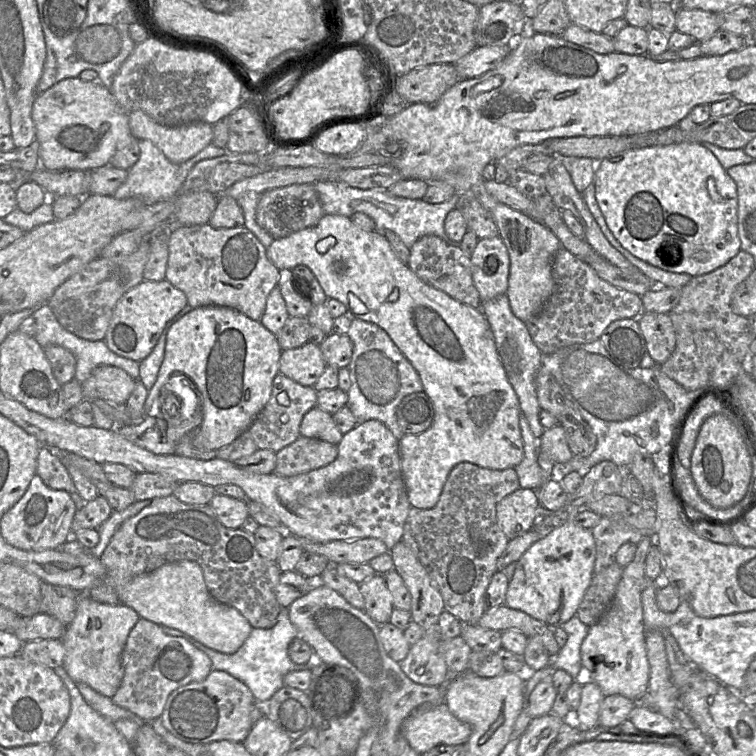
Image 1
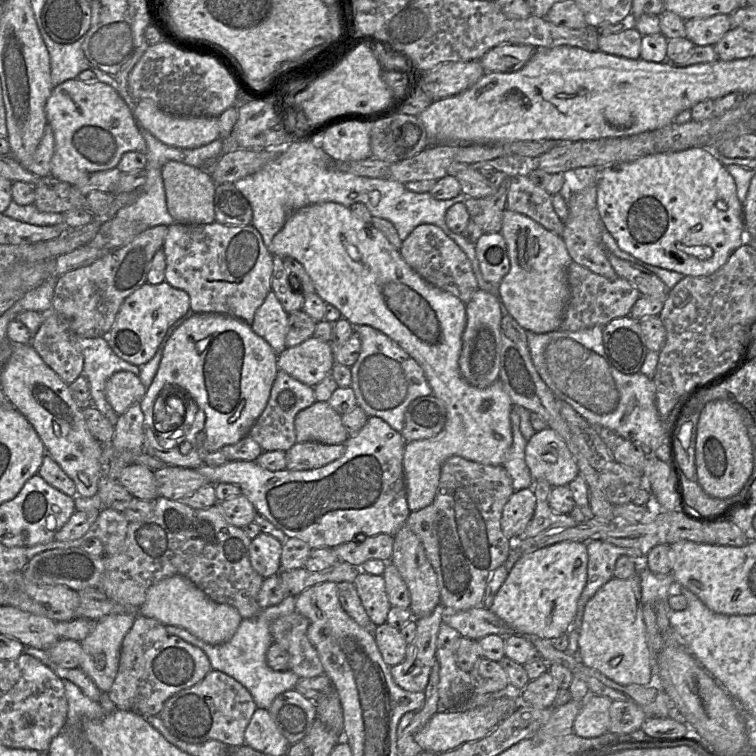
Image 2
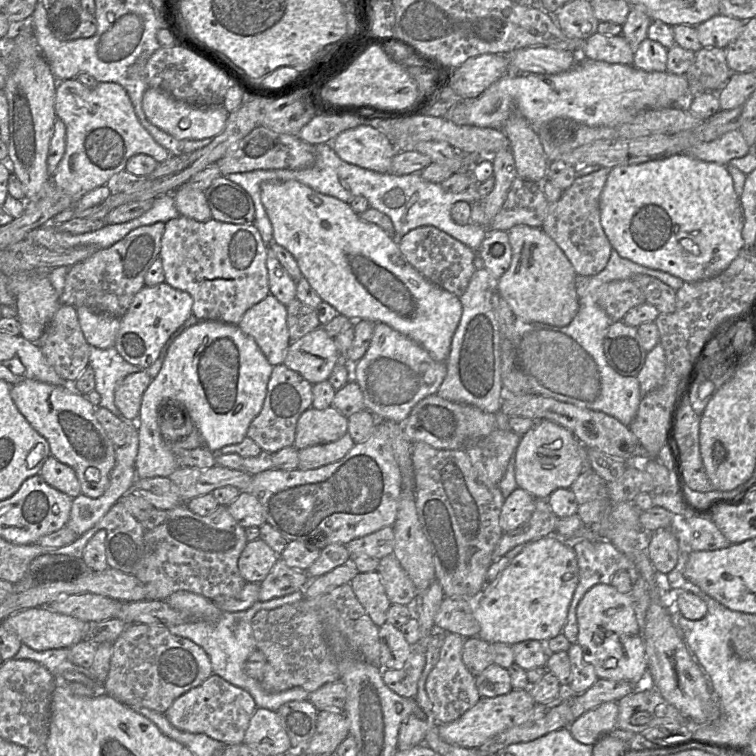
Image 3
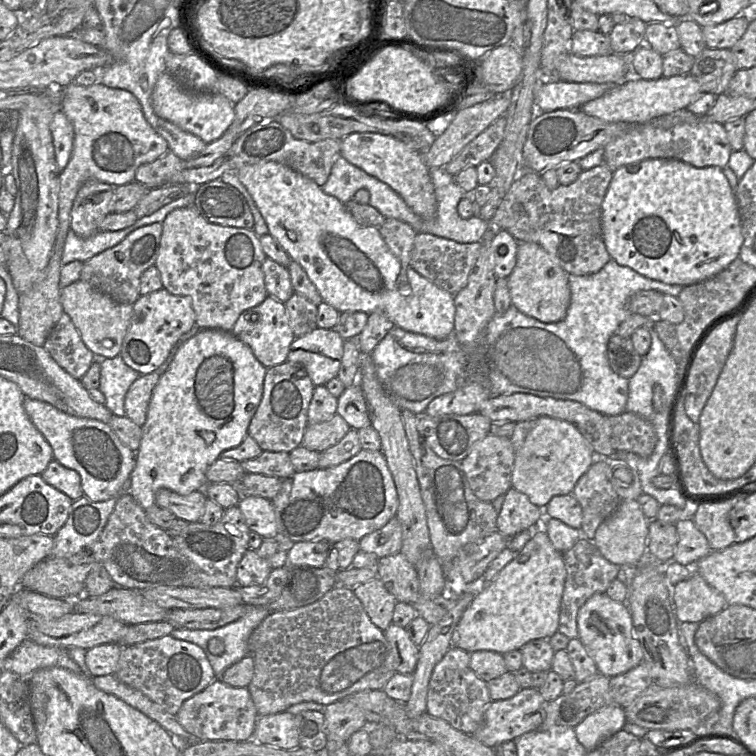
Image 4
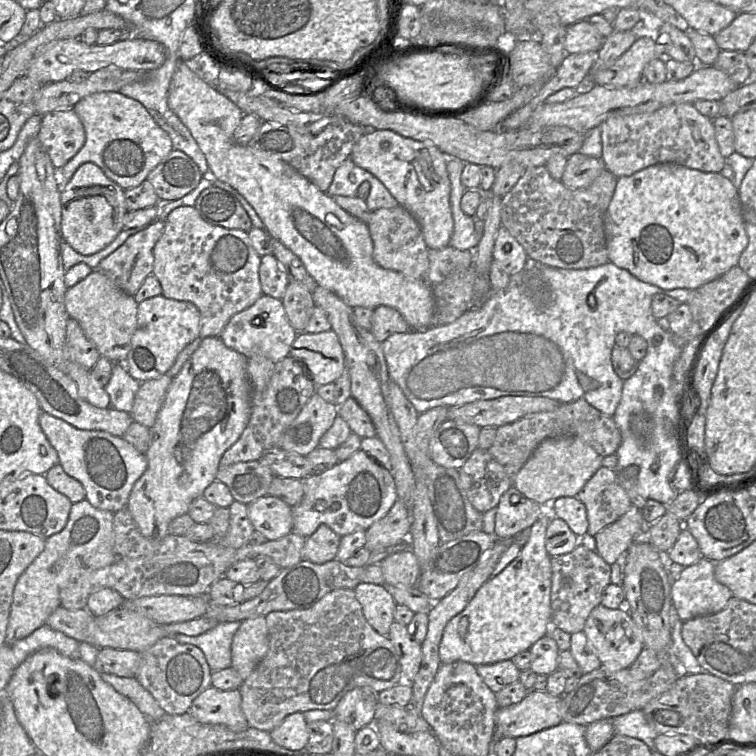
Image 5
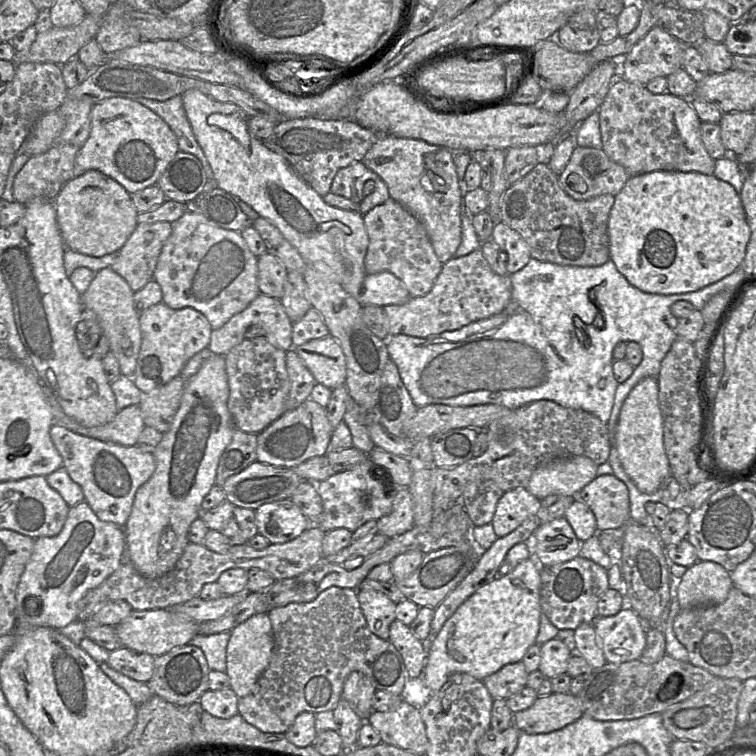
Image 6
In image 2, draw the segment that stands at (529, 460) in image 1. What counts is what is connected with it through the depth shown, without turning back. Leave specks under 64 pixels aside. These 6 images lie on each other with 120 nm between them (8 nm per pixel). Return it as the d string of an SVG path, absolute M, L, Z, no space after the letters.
M511 410L510 423L512 444L502 466L506 469L512 480L514 491L519 491L524 488L533 488L534 481L525 463L527 440L520 431L520 417L515 410Z

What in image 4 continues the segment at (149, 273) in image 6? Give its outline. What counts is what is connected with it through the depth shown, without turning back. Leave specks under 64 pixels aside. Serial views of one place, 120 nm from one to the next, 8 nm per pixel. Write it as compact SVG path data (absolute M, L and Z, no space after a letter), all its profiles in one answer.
M160 222L136 229L115 246L83 262L80 279L119 303L133 305L140 296L142 273L155 264L161 233Z

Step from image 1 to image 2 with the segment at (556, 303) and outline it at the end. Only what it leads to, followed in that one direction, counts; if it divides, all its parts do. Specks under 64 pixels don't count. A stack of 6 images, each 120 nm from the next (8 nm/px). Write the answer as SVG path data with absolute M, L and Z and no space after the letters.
M571 261L567 269L569 301L562 323L557 330L574 332L593 326L605 326L611 320L628 316L641 293L624 278L610 280Z

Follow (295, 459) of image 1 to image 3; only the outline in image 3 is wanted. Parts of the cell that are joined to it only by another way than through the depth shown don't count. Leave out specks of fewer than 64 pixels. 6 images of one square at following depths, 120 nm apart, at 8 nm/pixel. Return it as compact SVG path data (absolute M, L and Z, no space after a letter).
M346 433L337 441L310 446L299 450L299 466L296 469L310 470L334 463L342 459L355 445Z

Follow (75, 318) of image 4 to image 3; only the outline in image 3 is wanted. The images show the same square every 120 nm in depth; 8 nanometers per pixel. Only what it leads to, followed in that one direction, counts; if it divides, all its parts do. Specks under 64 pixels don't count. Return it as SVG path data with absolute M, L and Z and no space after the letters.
M87 307L76 308L79 324L90 346L107 349L115 345L121 318L97 313Z

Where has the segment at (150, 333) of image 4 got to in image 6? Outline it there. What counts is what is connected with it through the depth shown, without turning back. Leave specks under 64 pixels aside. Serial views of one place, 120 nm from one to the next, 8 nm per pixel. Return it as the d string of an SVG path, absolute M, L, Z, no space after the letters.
M162 301L140 314L141 347L135 373L131 379L137 388L147 394L178 376L187 361L208 347L212 328L199 311L186 307L172 309Z

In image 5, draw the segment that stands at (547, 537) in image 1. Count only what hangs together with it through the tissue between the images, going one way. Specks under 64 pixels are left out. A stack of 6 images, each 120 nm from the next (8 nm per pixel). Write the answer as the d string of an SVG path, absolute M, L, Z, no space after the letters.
M547 508L530 527L529 538L519 555L497 576L490 577L467 606L447 623L439 645L441 664L464 661L477 666L511 660L549 633L552 570L545 535L552 517Z

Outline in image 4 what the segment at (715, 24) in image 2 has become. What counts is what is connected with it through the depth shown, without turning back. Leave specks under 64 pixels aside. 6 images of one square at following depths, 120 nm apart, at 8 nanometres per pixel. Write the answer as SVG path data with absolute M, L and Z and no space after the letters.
M739 14L715 26L702 27L705 44L711 49L730 49L746 32L751 14Z

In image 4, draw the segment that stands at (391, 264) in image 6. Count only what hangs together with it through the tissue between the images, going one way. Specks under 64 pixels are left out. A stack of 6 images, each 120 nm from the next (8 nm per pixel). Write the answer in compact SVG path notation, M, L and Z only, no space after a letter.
M386 218L379 232L392 254L409 266L416 231L403 221Z

